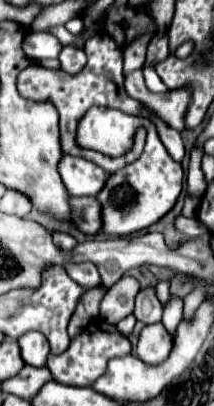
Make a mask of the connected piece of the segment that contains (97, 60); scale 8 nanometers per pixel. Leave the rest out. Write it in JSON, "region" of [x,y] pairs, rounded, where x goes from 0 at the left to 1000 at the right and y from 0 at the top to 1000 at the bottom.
{"region":[[[444,86],[407,101],[397,111],[397,131],[407,131],[407,160],[388,165],[388,175],[369,175],[369,185],[322,185],[322,180],[285,180],[285,170],[210,170],[182,160],[126,165],[89,180],[79,190],[79,219],[89,234],[145,249],[238,249],[266,273],[276,273],[276,293],[285,293],[285,367],[313,382],[350,382],[350,387],[388,387],[416,392],[435,401],[453,401],[463,411],[481,411],[509,426],[537,426],[537,416],[575,416],[575,406],[603,406],[612,397],[640,397],[650,382],[668,377],[668,357],[678,357],[678,313],[650,318],[650,333],[631,337],[631,362],[547,392],[519,392],[500,382],[472,382],[453,372],[416,372],[416,367],[369,367],[350,357],[350,318],[360,318],[360,298],[388,288],[388,278],[435,264],[435,259],[472,259],[472,264],[537,264],[575,278],[603,283],[640,283],[640,288],[678,288],[706,293],[706,273],[696,264],[659,259],[659,249],[631,249],[621,239],[593,239],[584,219],[575,219],[575,126],[547,116],[547,106],[509,91],[509,86]]]}

